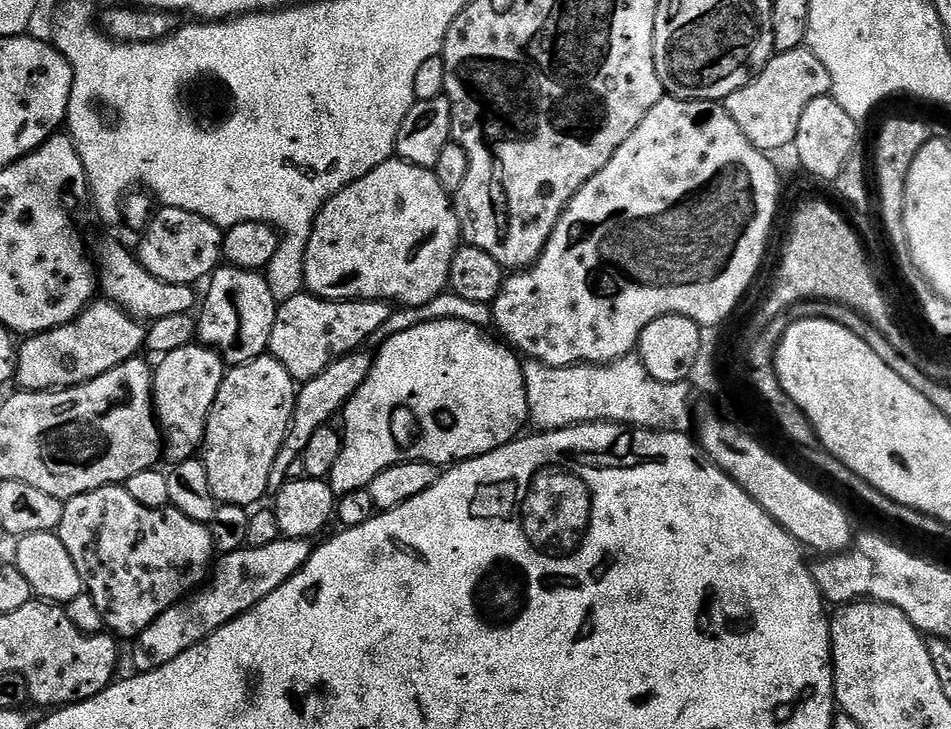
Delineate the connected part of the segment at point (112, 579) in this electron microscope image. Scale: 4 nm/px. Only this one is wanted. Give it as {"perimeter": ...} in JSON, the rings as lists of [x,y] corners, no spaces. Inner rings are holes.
{"perimeter":[[[124,486],[99,488],[98,490],[90,490],[86,494],[78,494],[74,498],[70,498],[64,505],[64,513],[62,514],[58,535],[62,546],[66,546],[66,551],[69,552],[74,566],[78,566],[78,574],[84,583],[85,593],[90,598],[94,598],[95,604],[98,605],[105,629],[117,638],[123,638],[123,636],[135,638],[140,636],[142,630],[146,630],[146,626],[150,626],[150,622],[154,622],[154,618],[158,618],[163,612],[170,610],[170,606],[174,606],[180,600],[185,599],[193,590],[199,589],[205,583],[206,577],[210,572],[210,565],[214,560],[212,536],[208,533],[207,524],[194,522],[194,518],[186,518],[186,514],[182,514],[171,506],[167,508],[147,508],[146,506],[141,506],[138,502],[134,502],[134,498],[130,498],[127,487]]]}

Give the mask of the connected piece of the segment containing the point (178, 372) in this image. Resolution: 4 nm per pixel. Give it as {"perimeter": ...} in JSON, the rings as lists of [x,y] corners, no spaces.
{"perimeter":[[[199,342],[159,357],[152,373],[152,407],[164,434],[164,456],[169,465],[193,459],[203,449],[208,415],[214,398],[218,398],[225,371],[220,354]]]}

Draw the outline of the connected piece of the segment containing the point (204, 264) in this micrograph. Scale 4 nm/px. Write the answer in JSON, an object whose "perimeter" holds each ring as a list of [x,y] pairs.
{"perimeter":[[[161,207],[149,220],[141,236],[144,237],[140,240],[140,252],[138,251],[140,265],[150,270],[150,274],[154,274],[154,278],[162,282],[178,282],[196,286],[199,285],[199,280],[207,281],[212,273],[221,267],[224,255],[224,232],[214,222],[198,214],[190,214],[190,210]]]}

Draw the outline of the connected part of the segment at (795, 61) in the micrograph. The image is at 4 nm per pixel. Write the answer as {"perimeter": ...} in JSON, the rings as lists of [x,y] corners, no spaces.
{"perimeter":[[[808,47],[795,48],[785,52],[776,52],[768,65],[760,71],[749,84],[734,90],[723,100],[723,106],[738,122],[738,130],[746,134],[748,141],[759,152],[773,154],[779,148],[793,143],[798,134],[798,122],[802,122],[802,113],[814,98],[822,98],[831,93],[829,70],[823,66],[821,59]]]}

